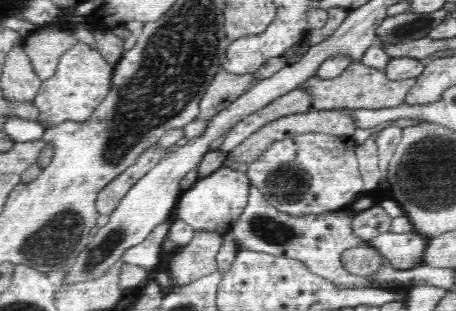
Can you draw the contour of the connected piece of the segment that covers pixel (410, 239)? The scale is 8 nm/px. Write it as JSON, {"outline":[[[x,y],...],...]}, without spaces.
{"outline":[[[414,230],[400,234],[388,231],[368,242],[385,256],[394,269],[403,271],[424,265],[423,258],[430,239]]]}

